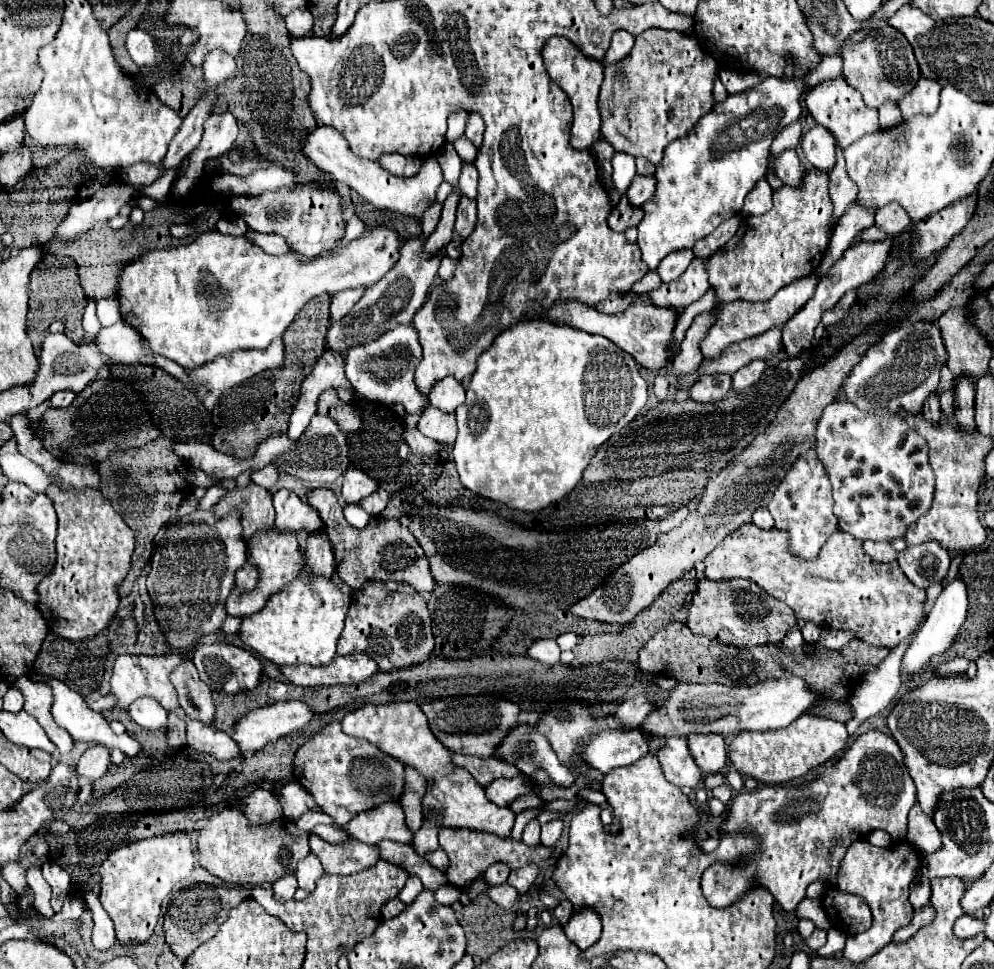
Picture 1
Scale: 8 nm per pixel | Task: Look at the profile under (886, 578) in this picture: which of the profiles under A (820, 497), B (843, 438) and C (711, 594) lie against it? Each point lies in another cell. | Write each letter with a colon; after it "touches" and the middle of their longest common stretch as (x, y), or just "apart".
A: touches (798, 555)
B: touches (850, 534)
C: touches (759, 587)

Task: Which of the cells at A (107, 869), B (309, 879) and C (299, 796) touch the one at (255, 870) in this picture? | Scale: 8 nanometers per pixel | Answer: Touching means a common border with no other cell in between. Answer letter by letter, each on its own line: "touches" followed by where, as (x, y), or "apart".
A: touches (194, 843)
B: touches (299, 861)
C: touches (288, 818)

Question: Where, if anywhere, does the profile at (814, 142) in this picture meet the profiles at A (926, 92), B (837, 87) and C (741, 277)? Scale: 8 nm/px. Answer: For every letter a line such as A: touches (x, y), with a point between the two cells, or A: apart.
A: apart
B: touches (829, 133)
C: touches (818, 169)

